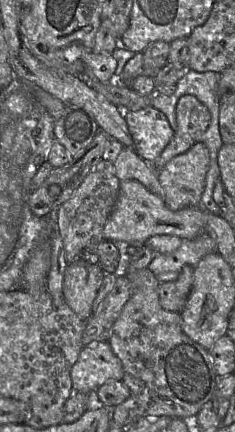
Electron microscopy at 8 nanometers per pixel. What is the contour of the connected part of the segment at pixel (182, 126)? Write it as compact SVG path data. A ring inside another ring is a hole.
M183 95L176 105L177 125L174 135L151 165L158 171L177 155L188 151L207 130L211 115L208 108L193 95Z

